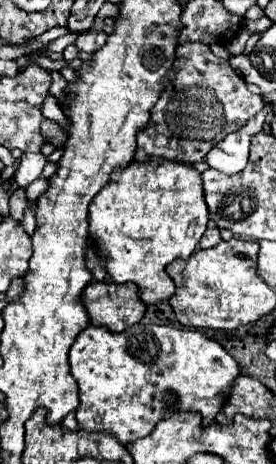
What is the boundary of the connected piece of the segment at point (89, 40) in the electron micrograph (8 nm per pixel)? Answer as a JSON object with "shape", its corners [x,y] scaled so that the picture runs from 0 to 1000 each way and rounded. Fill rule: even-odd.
{"shape":[[[312,67],[297,80],[283,80],[275,84],[275,101],[290,106],[290,110],[304,110],[304,114],[341,114],[341,110],[355,110],[377,93],[384,93],[384,71],[377,67],[362,67],[362,71],[348,71],[348,67]]]}

